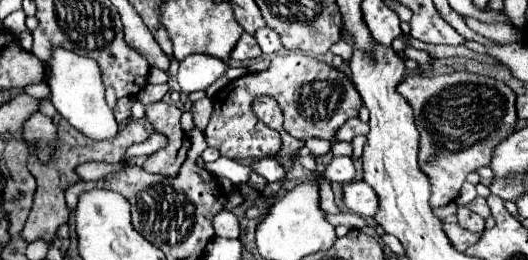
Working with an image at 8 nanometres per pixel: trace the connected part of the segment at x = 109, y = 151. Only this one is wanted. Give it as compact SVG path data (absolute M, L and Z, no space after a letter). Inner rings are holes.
M61 119L59 121L59 149L55 151L55 157L53 157L55 161L43 165L43 163L35 161L35 157L31 155L29 163L27 163L31 175L37 179L37 191L35 191L35 199L33 199L33 209L31 209L29 219L23 227L23 239L27 243L33 243L37 239L53 243L57 239L57 227L67 223L67 203L65 203L65 193L63 191L81 181L81 177L75 175L77 165L87 163L87 161L105 161L105 163L121 161L129 145L141 143L147 137L149 135L139 121L129 121L127 127L117 133L117 137L107 139L107 141L91 141L83 133L79 133L75 127L71 127L65 119Z

